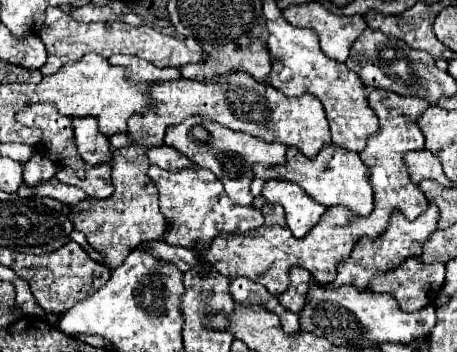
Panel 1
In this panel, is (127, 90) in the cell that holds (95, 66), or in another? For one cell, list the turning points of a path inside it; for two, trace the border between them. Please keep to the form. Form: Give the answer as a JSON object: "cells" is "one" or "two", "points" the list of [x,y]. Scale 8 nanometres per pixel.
{"cells":"one","points":[[104,86]]}

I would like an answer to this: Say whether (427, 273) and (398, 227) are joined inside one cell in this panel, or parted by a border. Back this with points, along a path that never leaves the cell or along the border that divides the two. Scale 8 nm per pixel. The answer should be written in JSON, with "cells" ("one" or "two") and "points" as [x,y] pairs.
{"cells":"two","points":[[370,291],[370,283],[374,277],[377,277],[379,274],[391,273],[411,256],[421,257]]}

